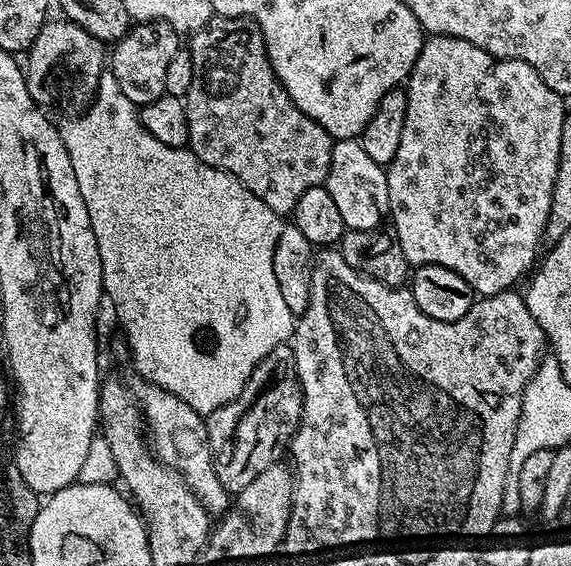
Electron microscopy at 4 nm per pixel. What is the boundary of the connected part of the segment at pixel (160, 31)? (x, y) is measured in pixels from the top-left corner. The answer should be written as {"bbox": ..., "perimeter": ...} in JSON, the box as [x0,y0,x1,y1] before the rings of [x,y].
{"bbox":[108,20,180,106],"perimeter":[[[152,20],[135,23],[124,38],[116,41],[114,52],[112,48],[108,56],[108,71],[116,78],[116,82],[120,82],[124,98],[141,106],[167,95],[168,62],[172,62],[180,50],[178,40],[180,33],[172,25],[163,20]]]}

